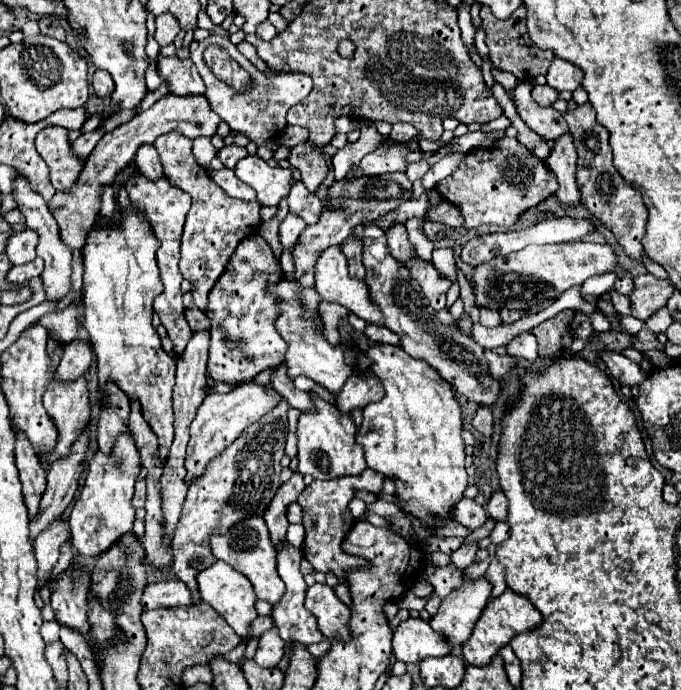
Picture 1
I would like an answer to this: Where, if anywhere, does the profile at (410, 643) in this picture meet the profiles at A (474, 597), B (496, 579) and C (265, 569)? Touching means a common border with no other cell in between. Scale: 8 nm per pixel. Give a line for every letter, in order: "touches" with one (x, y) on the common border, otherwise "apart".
A: touches (439, 634)
B: apart
C: apart

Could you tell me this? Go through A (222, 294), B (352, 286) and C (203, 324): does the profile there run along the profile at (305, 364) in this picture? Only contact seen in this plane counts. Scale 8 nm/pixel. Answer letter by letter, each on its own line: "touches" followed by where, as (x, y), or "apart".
A: touches (276, 316)
B: touches (317, 293)
C: apart

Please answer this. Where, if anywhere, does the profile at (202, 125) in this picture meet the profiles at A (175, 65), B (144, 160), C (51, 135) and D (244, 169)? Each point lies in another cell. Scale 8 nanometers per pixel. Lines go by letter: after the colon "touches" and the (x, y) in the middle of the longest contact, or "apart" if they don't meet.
A: touches (186, 94)
B: touches (139, 147)
C: touches (73, 181)
D: apart

